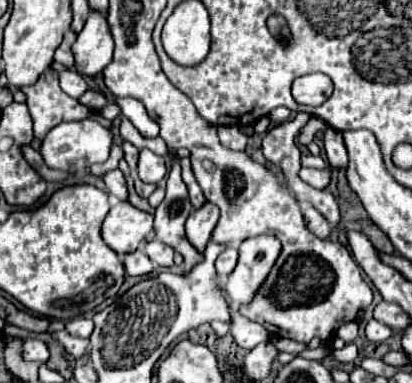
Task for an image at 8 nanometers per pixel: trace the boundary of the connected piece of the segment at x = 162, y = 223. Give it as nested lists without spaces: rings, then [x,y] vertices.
[[[169,150],[169,156],[171,156],[171,166],[167,174],[165,198],[155,208],[153,230],[157,240],[169,244],[171,248],[175,248],[175,252],[181,252],[185,260],[185,270],[189,272],[195,266],[195,262],[203,260],[203,256],[199,256],[195,248],[191,248],[191,242],[185,236],[185,220],[191,212],[191,202],[185,182],[181,180],[181,168],[175,150]]]

